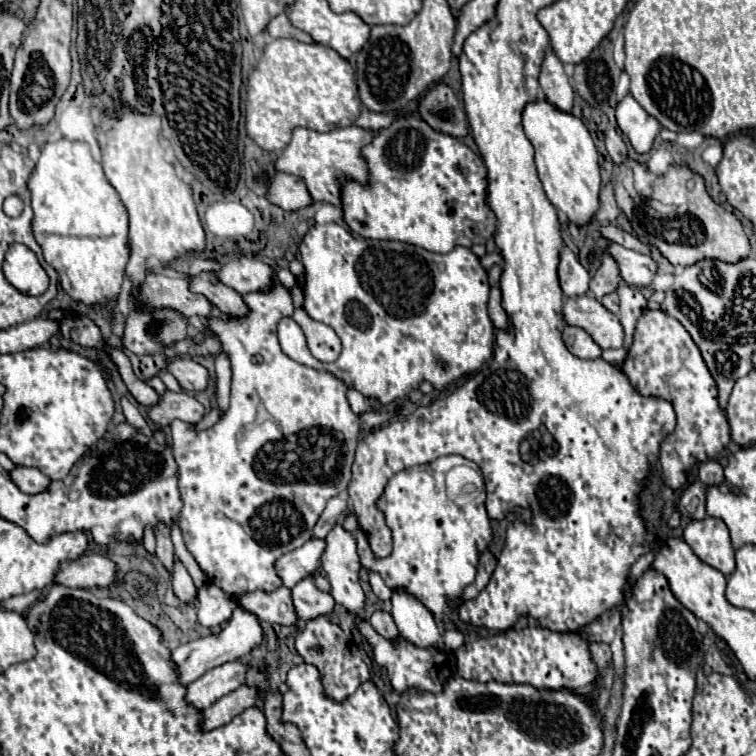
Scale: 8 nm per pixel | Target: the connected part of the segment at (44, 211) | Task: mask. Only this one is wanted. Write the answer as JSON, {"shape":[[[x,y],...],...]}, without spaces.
{"shape":[[[61,138],[59,142],[49,142],[41,150],[41,158],[35,166],[33,176],[29,178],[31,202],[33,202],[33,232],[43,248],[45,262],[55,268],[59,274],[61,288],[71,296],[73,302],[95,308],[99,306],[103,314],[113,314],[117,298],[121,294],[125,264],[129,258],[127,242],[127,210],[121,204],[115,188],[107,182],[101,164],[97,164],[85,142],[69,142]]]}

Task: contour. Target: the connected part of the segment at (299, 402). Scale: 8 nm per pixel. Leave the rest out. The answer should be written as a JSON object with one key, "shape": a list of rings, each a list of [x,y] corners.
{"shape":[[[275,282],[275,286],[269,292],[245,294],[243,300],[249,306],[249,314],[245,318],[239,318],[239,320],[211,318],[209,320],[209,330],[213,330],[215,336],[221,340],[223,352],[231,360],[233,380],[231,380],[231,404],[229,404],[229,408],[223,412],[219,422],[215,426],[207,428],[207,430],[195,430],[193,424],[183,422],[183,420],[171,422],[173,456],[175,456],[177,466],[179,466],[179,490],[181,490],[181,498],[183,498],[183,510],[181,510],[181,518],[179,518],[179,528],[183,530],[185,546],[193,554],[193,558],[197,560],[201,570],[207,574],[209,582],[213,582],[223,592],[227,592],[229,596],[235,596],[235,598],[239,598],[245,592],[255,592],[255,590],[273,592],[273,590],[277,590],[281,586],[281,578],[275,572],[277,558],[291,552],[291,550],[295,550],[295,548],[299,548],[299,546],[303,546],[307,540],[311,540],[311,530],[313,530],[315,522],[319,520],[319,514],[323,512],[327,500],[341,494],[349,486],[351,466],[353,466],[353,460],[355,460],[355,446],[357,446],[359,430],[361,430],[361,420],[359,420],[357,414],[351,412],[349,402],[345,398],[345,384],[335,374],[297,364],[287,354],[283,354],[283,350],[281,350],[281,346],[277,342],[277,322],[279,322],[279,316],[291,316],[293,314],[291,294],[283,288],[283,284]]]}

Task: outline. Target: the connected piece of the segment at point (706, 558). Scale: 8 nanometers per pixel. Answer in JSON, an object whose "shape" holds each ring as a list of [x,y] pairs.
{"shape":[[[705,516],[703,520],[691,520],[683,532],[683,540],[703,562],[717,568],[725,576],[735,570],[735,550],[723,520],[711,516]]]}

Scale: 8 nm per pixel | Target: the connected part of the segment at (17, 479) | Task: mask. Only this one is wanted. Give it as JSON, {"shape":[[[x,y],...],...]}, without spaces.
{"shape":[[[15,466],[9,472],[9,478],[17,484],[19,490],[23,490],[25,494],[37,494],[47,490],[49,486],[49,478],[39,472],[37,468],[27,468],[27,466]]]}

